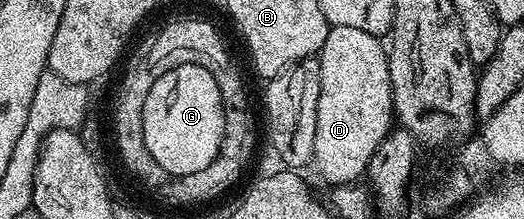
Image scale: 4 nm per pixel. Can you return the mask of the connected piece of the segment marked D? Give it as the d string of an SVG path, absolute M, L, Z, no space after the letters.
M332 25L328 31L328 39L324 39L322 52L317 54L318 70L320 71L320 103L316 103L316 143L314 144L314 156L312 158L313 168L318 168L318 173L326 181L331 181L331 186L348 185L359 180L367 172L369 160L376 154L377 148L389 135L395 124L394 96L392 95L392 83L390 82L390 58L388 49L379 38L368 35L368 31L359 31L356 27L340 27Z

